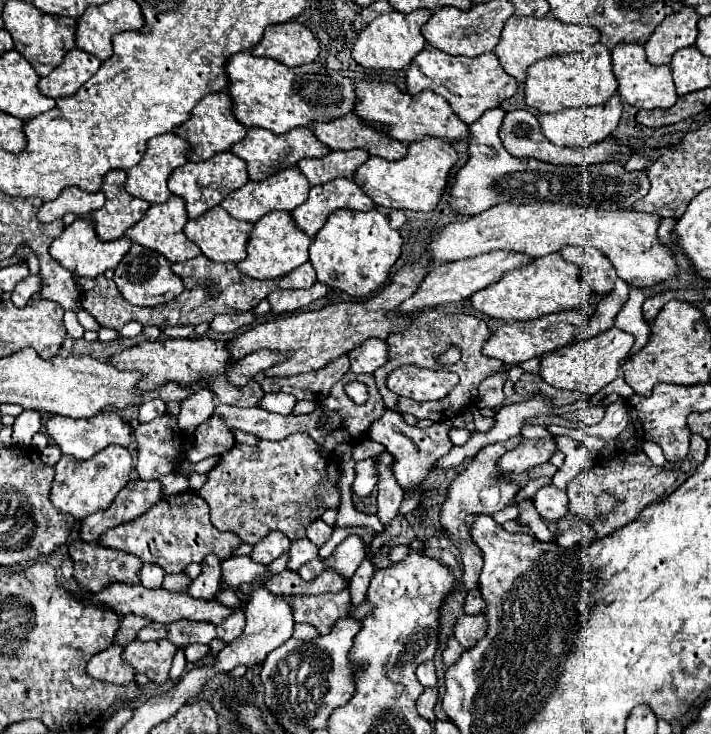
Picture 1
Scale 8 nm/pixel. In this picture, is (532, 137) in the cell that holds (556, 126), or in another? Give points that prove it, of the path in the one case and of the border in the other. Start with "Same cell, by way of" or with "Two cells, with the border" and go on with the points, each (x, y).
Two cells, with the border (536, 113), (542, 134), (556, 146), (563, 146), (564, 148), (589, 148), (611, 137)

